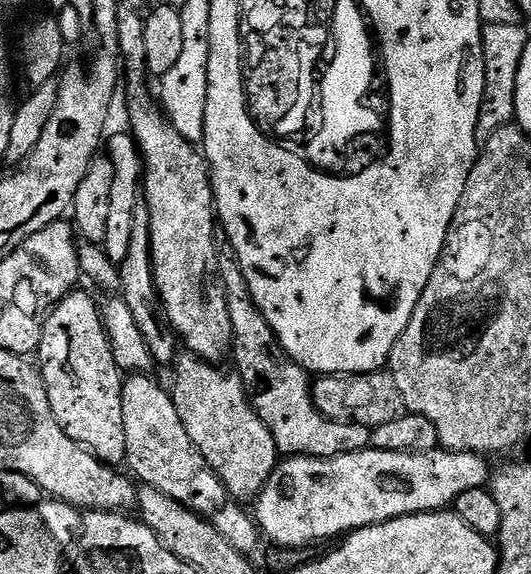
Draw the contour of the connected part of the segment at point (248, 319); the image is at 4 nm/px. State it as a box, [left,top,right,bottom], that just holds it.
[218,245,372,459]

